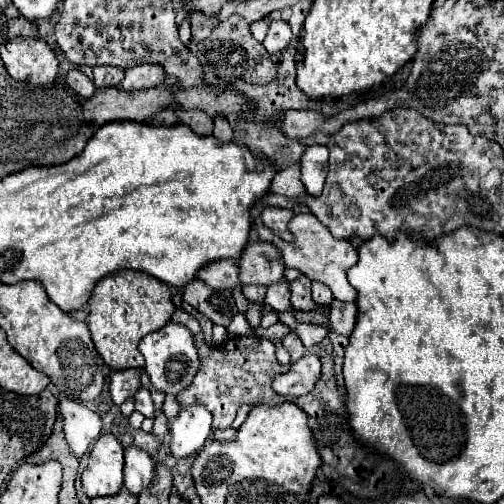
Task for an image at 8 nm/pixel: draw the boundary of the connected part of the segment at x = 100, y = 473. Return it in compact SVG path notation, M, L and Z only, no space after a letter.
M101 435L83 471L83 491L89 499L117 495L123 487L123 447L113 435Z

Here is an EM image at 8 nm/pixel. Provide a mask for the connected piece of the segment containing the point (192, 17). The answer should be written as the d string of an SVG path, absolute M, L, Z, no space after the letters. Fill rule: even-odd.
M191 11L189 13L189 21L191 21L193 39L201 41L201 39L207 39L211 35L215 25L219 23L219 17L203 17L201 11Z

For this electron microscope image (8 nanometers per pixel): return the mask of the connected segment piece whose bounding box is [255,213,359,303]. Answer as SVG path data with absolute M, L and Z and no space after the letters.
M299 213L299 215L295 215L295 217L291 219L289 231L291 231L293 237L295 237L293 243L285 243L285 241L281 241L281 239L277 239L277 237L275 237L265 225L261 225L261 223L255 225L255 229L257 229L259 239L271 241L271 243L275 243L275 245L279 247L279 251L281 251L283 261L285 261L287 267L295 267L295 269L299 269L303 275L307 275L309 279L325 283L325 285L333 291L335 299L339 299L339 301L345 301L345 303L357 301L357 289L353 289L353 287L349 285L349 281L347 281L347 269L349 269L353 263L359 261L359 251L357 251L357 247L353 247L351 241L347 241L347 239L335 239L335 237L321 225L321 221L317 221L317 217L313 217L311 213Z

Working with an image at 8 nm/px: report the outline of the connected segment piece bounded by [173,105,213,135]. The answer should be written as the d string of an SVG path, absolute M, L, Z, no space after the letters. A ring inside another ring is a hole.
M175 105L173 111L177 113L179 121L191 127L197 135L209 135L213 131L213 119L205 111L199 111L199 109L185 111L185 109L179 109L179 105Z

